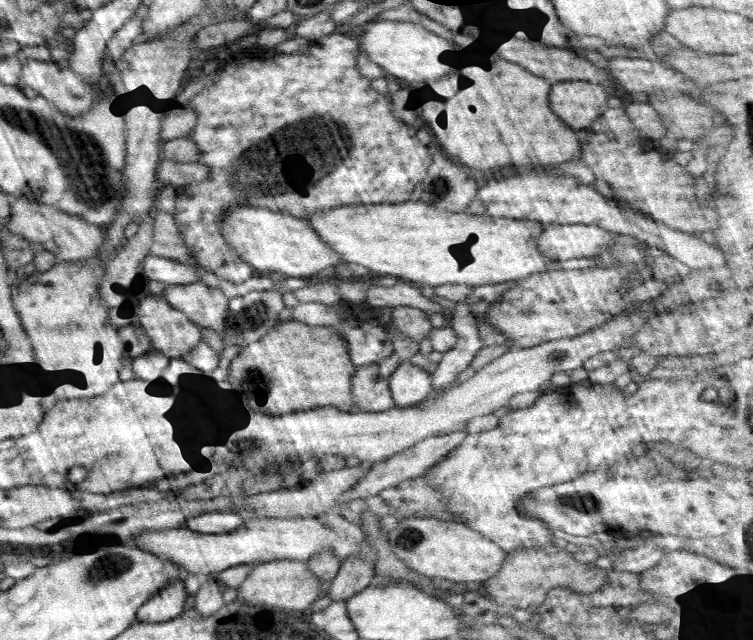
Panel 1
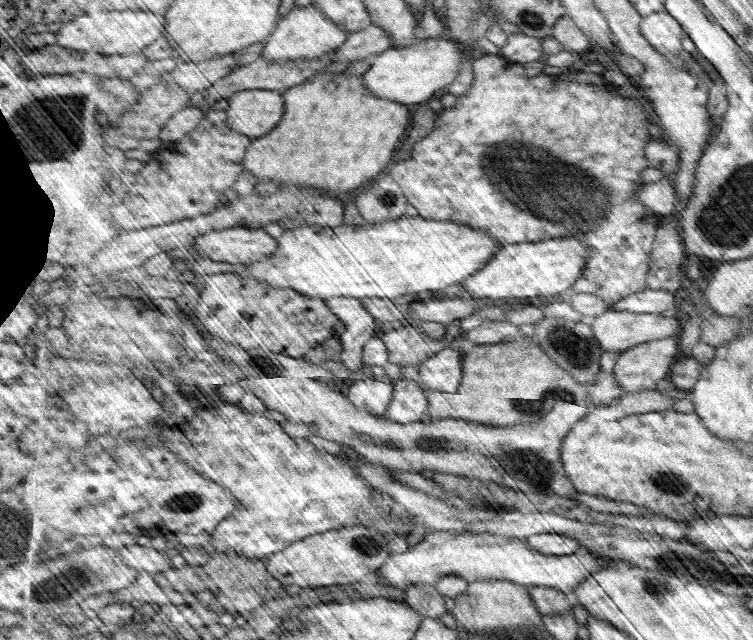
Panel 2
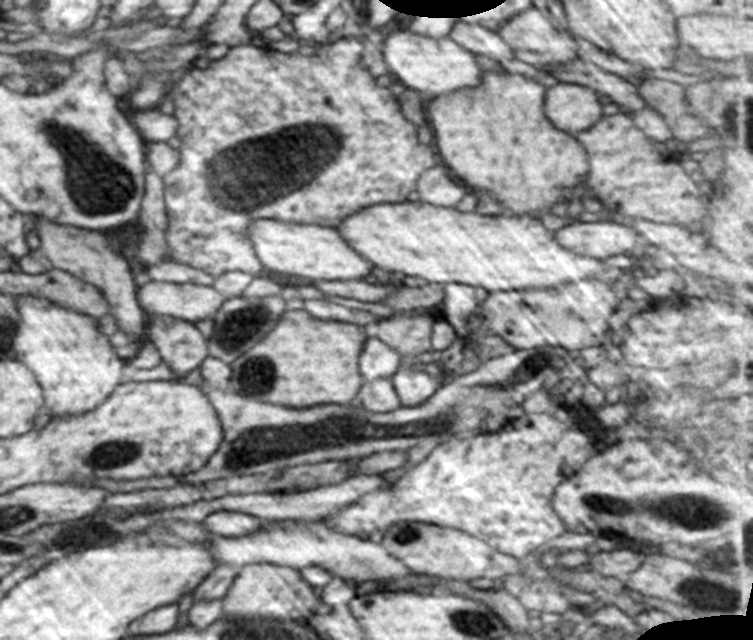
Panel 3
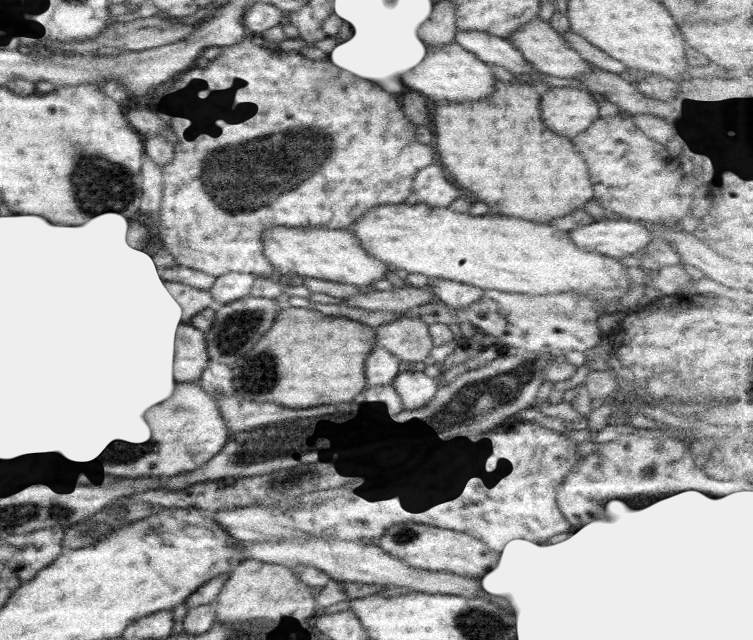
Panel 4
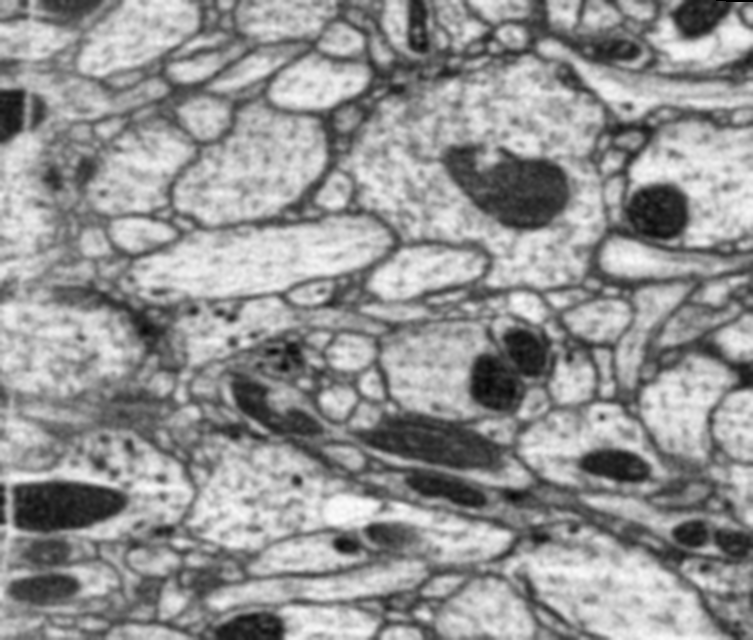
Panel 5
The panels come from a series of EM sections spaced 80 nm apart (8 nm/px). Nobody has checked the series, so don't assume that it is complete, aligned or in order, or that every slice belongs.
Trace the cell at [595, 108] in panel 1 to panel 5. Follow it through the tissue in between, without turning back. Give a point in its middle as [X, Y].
[207, 117]

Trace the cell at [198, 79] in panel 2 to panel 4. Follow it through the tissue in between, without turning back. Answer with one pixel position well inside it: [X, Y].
[591, 54]

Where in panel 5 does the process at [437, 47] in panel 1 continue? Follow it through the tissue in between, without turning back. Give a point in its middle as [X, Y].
[313, 83]

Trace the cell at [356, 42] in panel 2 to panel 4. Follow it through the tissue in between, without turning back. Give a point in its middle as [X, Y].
[497, 52]

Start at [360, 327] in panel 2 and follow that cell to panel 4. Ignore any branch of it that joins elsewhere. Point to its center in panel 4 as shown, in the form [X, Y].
[454, 295]

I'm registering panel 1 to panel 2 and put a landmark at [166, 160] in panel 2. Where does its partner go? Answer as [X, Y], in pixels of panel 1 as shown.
[661, 159]

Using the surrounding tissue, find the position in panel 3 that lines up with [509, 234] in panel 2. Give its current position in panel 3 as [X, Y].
[315, 213]

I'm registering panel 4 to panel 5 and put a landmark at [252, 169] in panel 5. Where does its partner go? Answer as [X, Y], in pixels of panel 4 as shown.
[513, 166]

